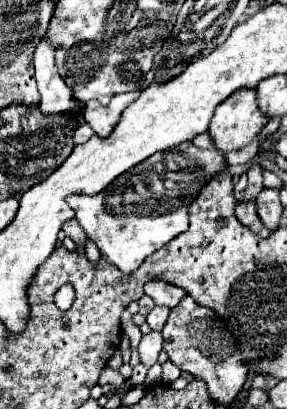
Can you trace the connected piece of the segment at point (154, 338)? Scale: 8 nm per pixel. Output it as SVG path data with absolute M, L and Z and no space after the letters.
M151 331L151 333L143 335L143 339L139 343L139 357L147 369L157 363L157 355L161 353L161 345L163 345L163 339L161 339L159 331Z

